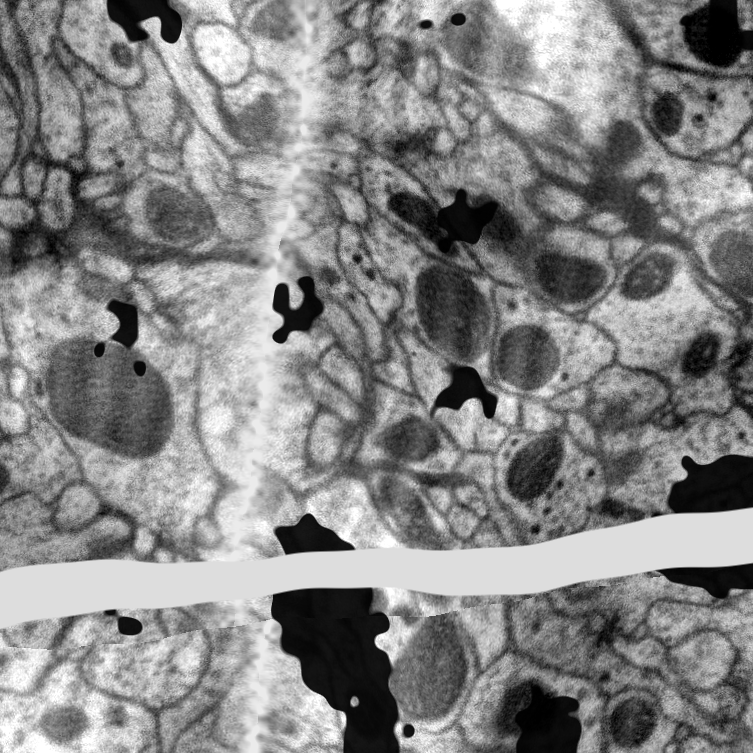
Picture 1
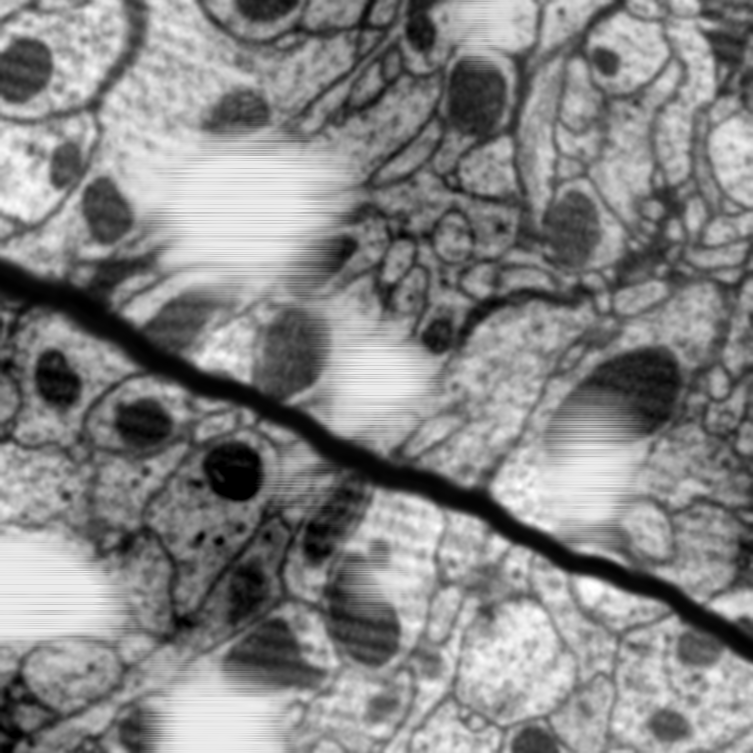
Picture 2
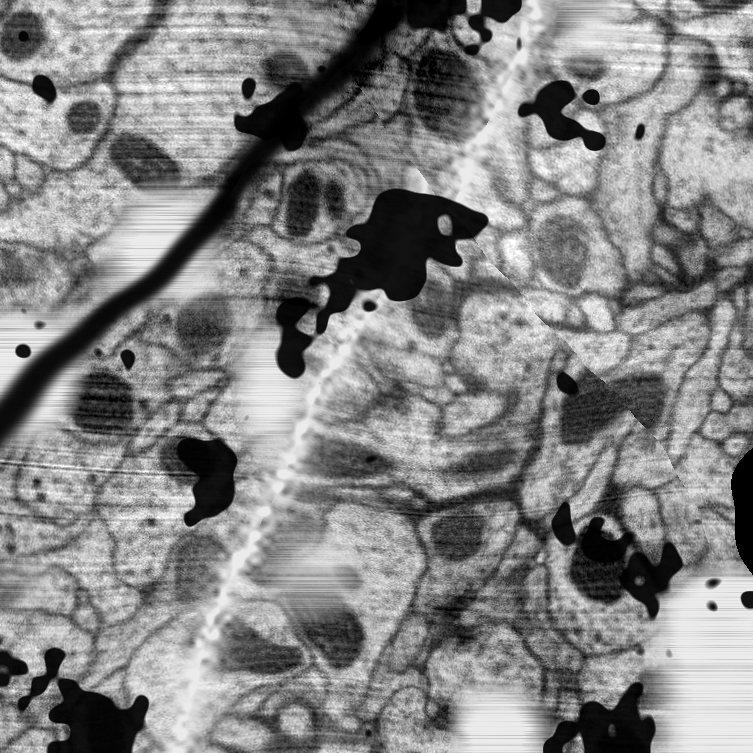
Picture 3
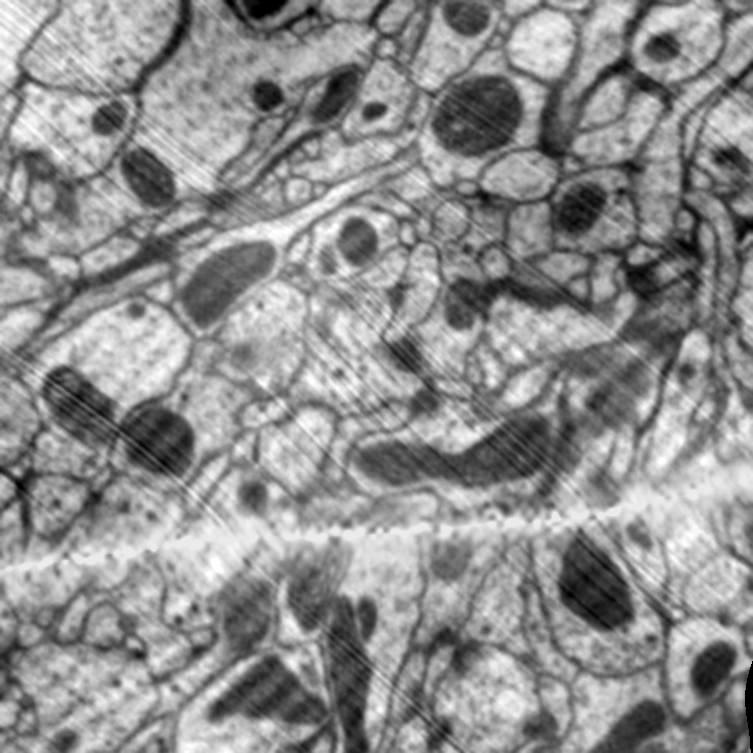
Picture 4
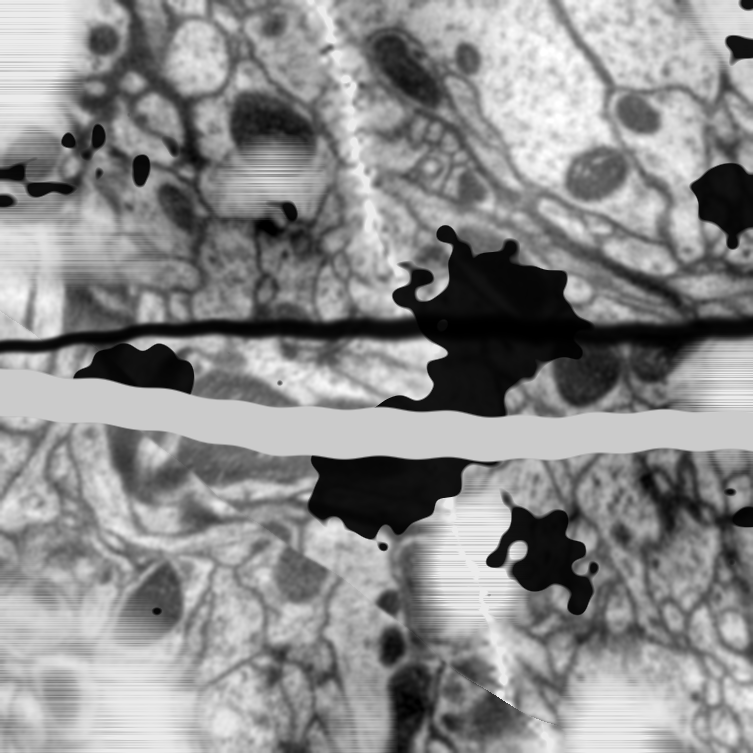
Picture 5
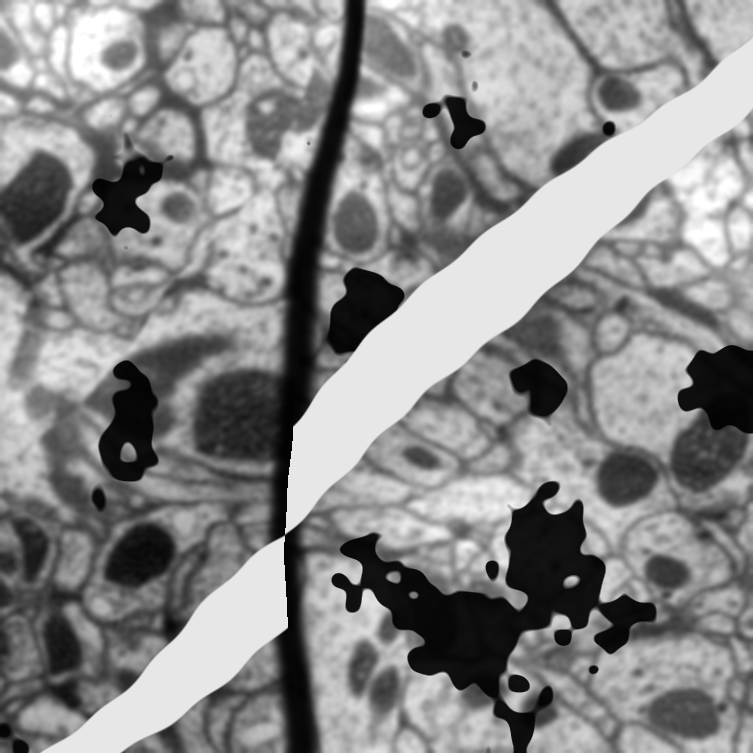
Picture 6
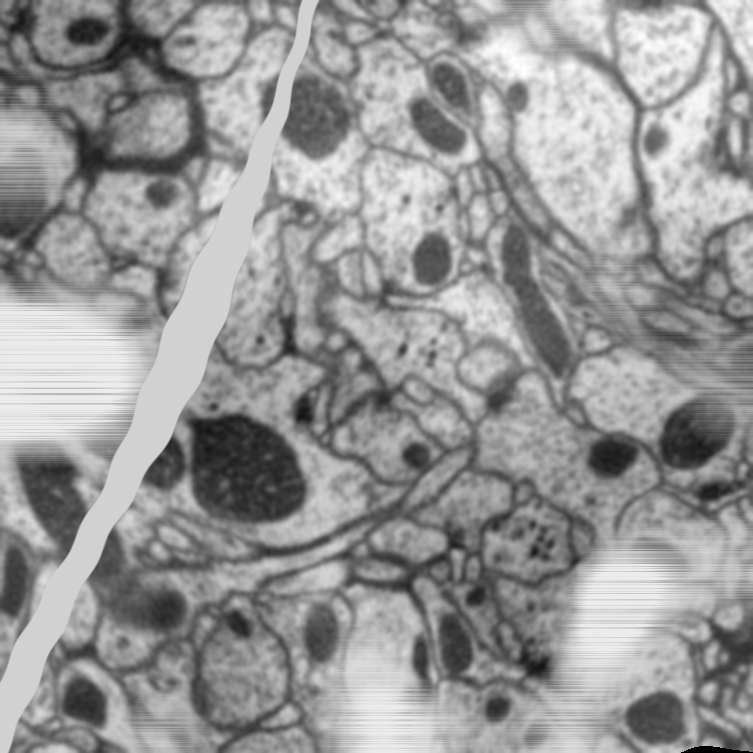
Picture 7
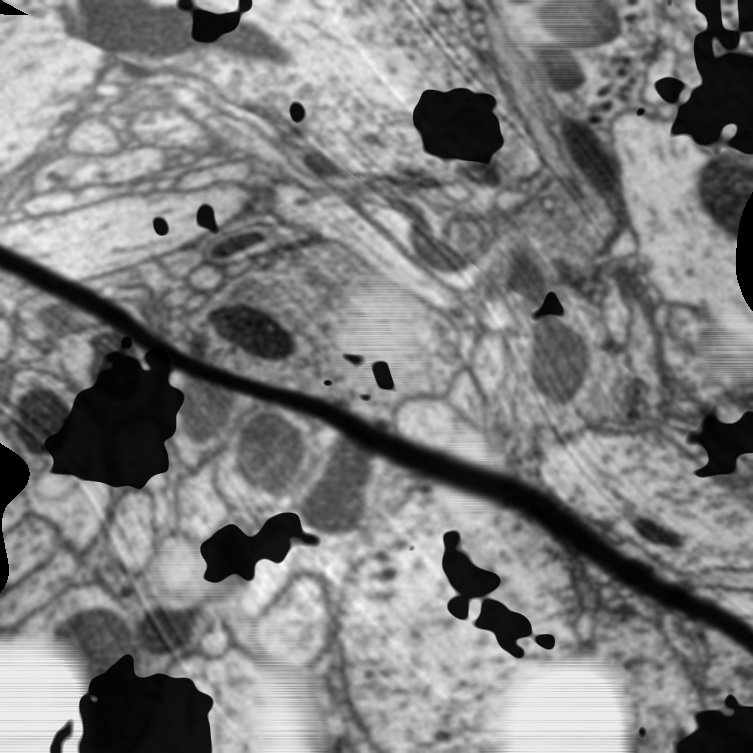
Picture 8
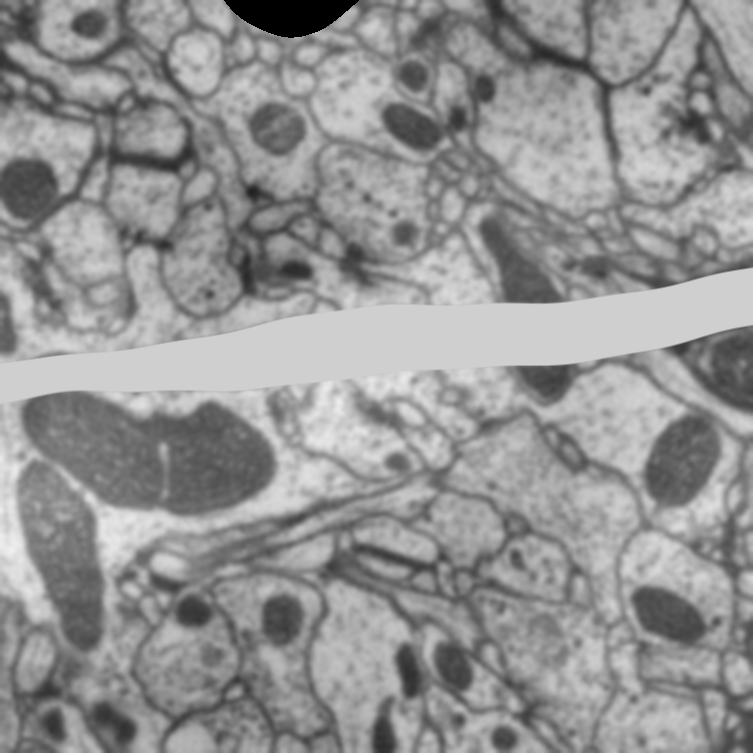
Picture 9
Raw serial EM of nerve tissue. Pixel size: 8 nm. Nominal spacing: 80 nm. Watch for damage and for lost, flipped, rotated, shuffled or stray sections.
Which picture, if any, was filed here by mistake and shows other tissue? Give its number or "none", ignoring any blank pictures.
8

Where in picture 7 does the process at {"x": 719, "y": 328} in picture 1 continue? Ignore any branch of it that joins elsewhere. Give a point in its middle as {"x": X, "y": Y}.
{"x": 695, "y": 428}

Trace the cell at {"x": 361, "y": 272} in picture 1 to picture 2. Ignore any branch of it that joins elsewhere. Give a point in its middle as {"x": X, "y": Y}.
{"x": 405, "y": 303}

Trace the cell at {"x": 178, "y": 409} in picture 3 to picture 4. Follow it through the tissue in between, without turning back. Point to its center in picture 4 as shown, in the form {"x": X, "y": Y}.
{"x": 212, "y": 469}

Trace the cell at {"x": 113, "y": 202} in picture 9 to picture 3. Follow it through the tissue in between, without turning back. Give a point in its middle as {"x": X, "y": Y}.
{"x": 573, "y": 258}

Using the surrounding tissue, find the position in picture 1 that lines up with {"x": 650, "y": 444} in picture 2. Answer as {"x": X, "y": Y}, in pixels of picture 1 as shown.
{"x": 74, "y": 445}

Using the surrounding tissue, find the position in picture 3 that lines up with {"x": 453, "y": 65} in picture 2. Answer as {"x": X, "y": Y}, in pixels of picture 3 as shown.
{"x": 420, "y": 50}

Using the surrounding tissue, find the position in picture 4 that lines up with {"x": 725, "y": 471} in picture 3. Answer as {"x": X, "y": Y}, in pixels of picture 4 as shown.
{"x": 718, "y": 458}

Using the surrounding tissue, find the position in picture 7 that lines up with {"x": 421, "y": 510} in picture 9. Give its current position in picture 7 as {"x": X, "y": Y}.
{"x": 432, "y": 505}

